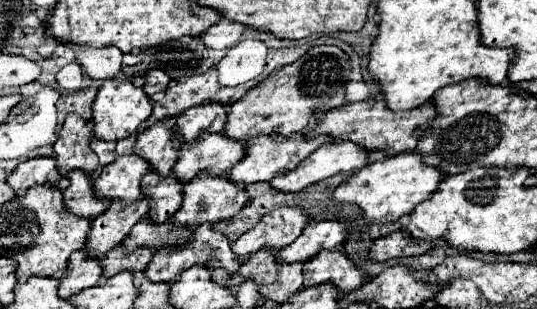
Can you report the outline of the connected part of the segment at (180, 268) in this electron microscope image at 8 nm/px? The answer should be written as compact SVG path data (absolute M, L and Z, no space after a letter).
M199 225L195 231L193 231L193 235L191 235L191 239L181 247L181 249L159 249L159 251L155 251L155 255L153 255L153 259L149 261L149 265L145 267L145 277L149 279L149 281L155 281L155 283L173 283L173 281L177 281L177 277L179 277L179 273L183 273L185 269L189 269L189 267L193 267L193 265L201 265L201 267L207 267L207 269L217 269L217 267L223 267L223 269L227 269L227 273L229 275L233 275L233 273L237 273L237 269L241 267L241 261L235 257L235 253L231 251L231 241L223 235L223 233L219 233L219 231L215 231L211 225Z

